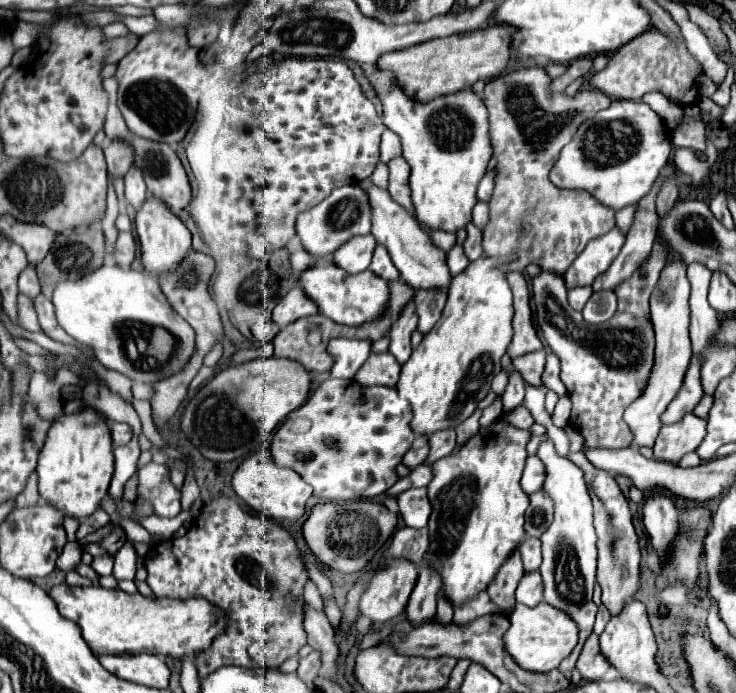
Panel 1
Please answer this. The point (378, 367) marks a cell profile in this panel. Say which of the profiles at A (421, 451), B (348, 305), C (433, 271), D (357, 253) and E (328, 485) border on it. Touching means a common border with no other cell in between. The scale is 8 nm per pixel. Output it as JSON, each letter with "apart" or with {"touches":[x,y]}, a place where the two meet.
{"A":"apart","B":"apart","C":"apart","D":"apart","E":{"touches":[373,385]}}

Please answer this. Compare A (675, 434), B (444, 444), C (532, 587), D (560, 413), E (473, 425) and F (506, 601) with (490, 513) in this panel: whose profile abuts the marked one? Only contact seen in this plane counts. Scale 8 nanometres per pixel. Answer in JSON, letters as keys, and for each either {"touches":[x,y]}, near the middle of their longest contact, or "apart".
{"A":"apart","B":{"touches":[445,456]},"C":"apart","D":"apart","E":{"touches":[469,438]},"F":{"touches":[500,568]}}

